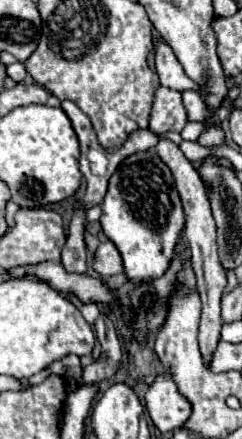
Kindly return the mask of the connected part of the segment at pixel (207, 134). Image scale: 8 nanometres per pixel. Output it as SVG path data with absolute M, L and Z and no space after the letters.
M214 125L214 127L208 127L202 135L200 135L200 139L198 139L198 143L200 145L222 145L224 143L224 131L218 127L218 125Z

